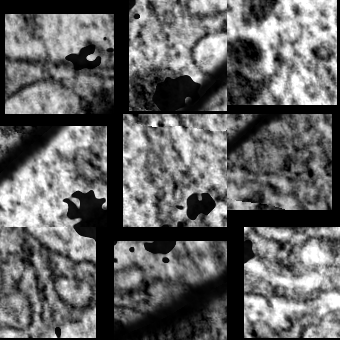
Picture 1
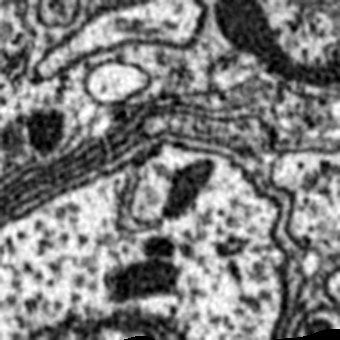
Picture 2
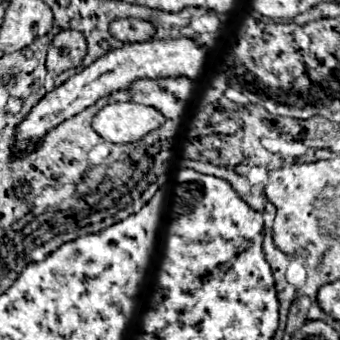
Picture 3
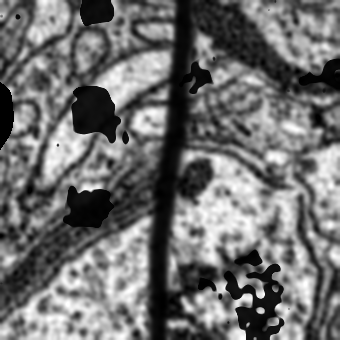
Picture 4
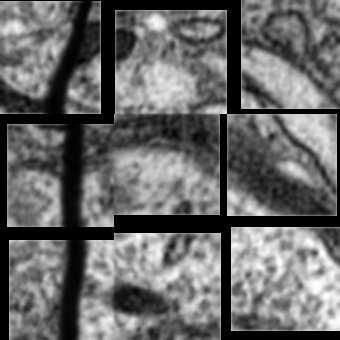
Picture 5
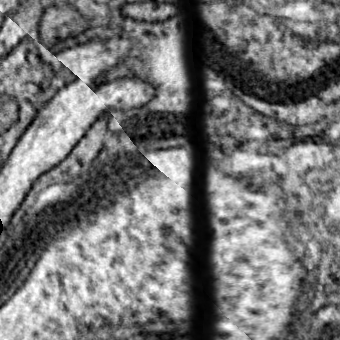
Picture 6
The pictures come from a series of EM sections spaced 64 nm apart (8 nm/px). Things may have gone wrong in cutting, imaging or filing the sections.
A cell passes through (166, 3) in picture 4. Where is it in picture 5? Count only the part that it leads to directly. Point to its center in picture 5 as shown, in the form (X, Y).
(203, 31)

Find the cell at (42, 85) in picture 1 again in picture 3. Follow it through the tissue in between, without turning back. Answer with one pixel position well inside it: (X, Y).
(109, 74)

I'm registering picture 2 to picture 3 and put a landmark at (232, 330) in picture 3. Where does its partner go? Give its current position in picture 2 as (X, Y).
(245, 309)

